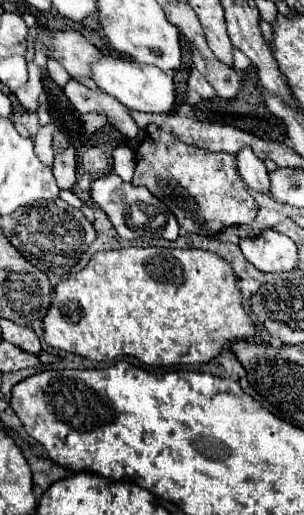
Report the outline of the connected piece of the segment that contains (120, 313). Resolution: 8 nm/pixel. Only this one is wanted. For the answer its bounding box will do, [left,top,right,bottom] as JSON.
[43,248,255,366]

